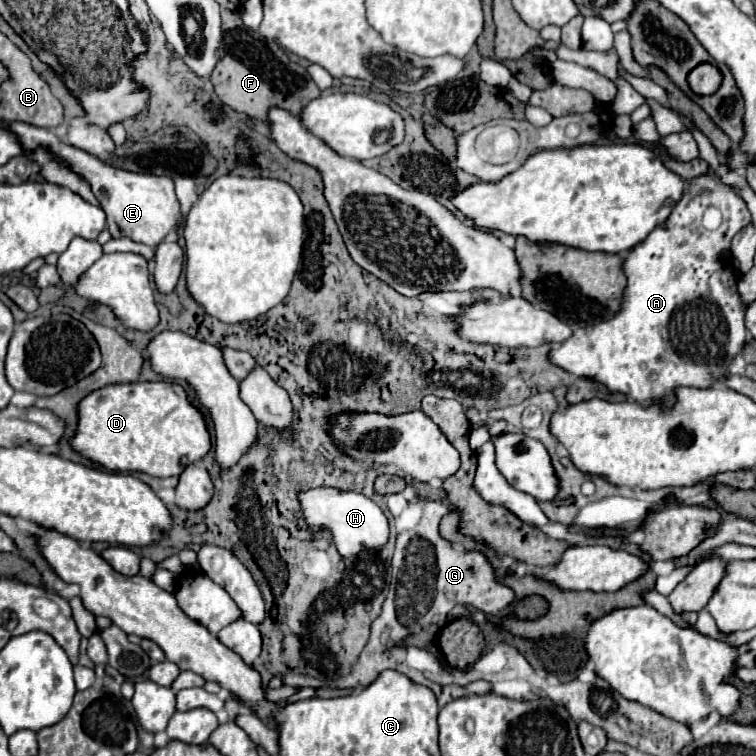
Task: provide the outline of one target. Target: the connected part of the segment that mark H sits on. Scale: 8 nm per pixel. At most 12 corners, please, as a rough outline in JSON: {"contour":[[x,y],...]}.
{"contour":[[333,487],[297,493],[311,531],[327,529],[341,557],[381,551],[385,513]]}

